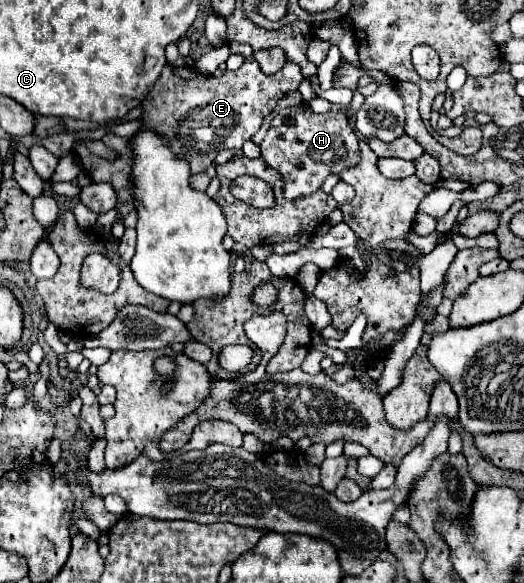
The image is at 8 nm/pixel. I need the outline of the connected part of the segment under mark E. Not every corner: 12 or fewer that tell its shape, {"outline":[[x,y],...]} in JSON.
{"outline":[[252,56],[220,78],[166,64],[140,130],[192,174],[240,150],[302,78]]}

